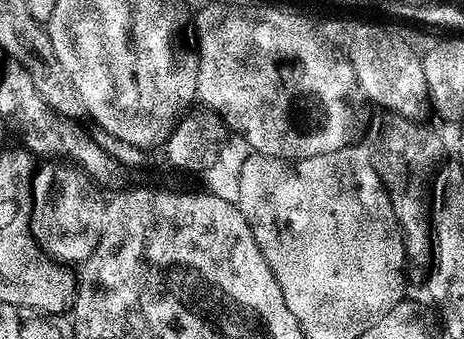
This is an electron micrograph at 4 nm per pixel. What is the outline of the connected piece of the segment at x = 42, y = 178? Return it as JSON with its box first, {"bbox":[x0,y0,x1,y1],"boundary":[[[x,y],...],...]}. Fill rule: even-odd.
{"bbox":[32,166,106,262],"boundary":[[[70,166],[46,167],[50,168],[39,167],[36,172],[36,215],[32,220],[34,239],[42,245],[42,251],[51,257],[66,262],[81,262],[92,254],[96,242],[100,242],[106,200],[81,171]]]}

